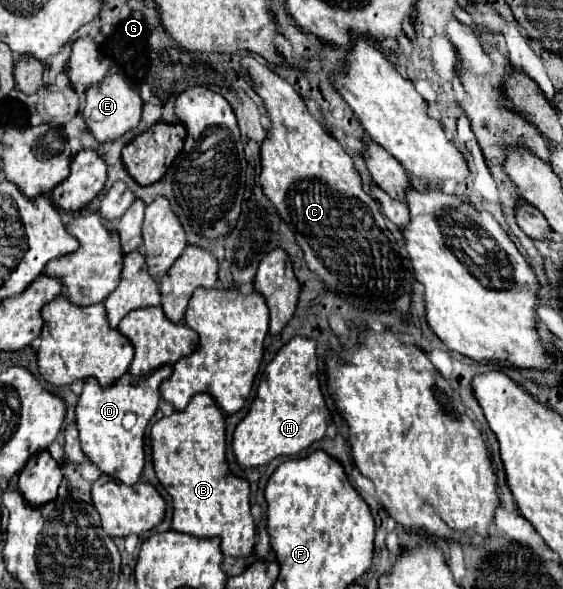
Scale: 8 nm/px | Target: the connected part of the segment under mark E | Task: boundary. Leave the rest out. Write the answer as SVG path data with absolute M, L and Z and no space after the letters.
M112 69L112 73L106 75L100 85L90 87L86 91L86 107L82 109L82 117L88 131L94 135L98 143L106 143L106 139L108 141L120 139L124 133L128 133L140 123L140 115L142 115L142 99L138 91L130 85L128 77L118 69Z

